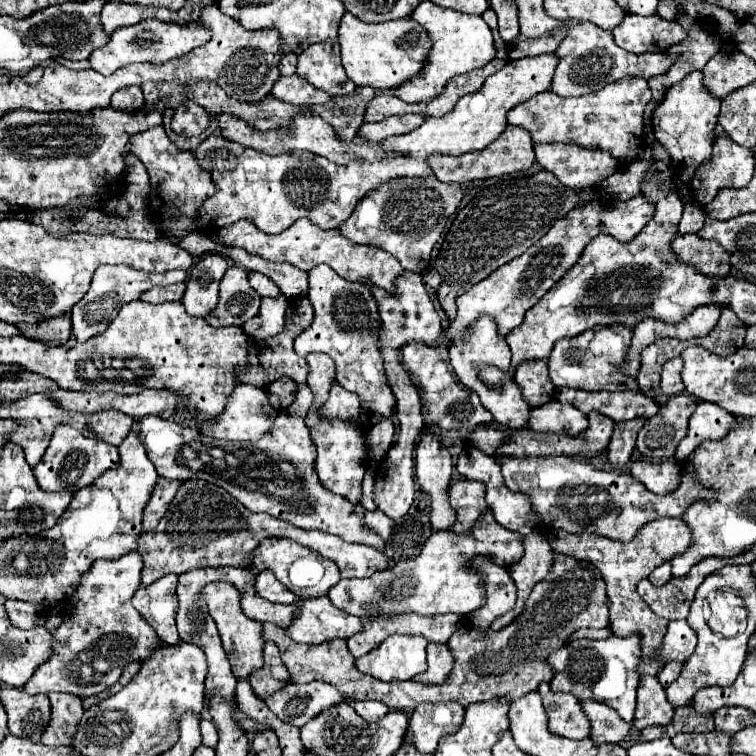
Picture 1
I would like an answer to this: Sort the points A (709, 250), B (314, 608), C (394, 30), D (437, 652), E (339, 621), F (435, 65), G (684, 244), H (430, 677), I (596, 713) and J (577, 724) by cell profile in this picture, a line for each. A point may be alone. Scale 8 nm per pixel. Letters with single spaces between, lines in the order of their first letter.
A G
B E
C
D H
F
I
J

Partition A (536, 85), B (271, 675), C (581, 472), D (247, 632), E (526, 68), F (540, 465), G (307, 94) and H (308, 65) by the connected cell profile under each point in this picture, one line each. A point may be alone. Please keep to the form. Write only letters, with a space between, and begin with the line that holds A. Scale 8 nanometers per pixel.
A E
B
C F
D
G
H

